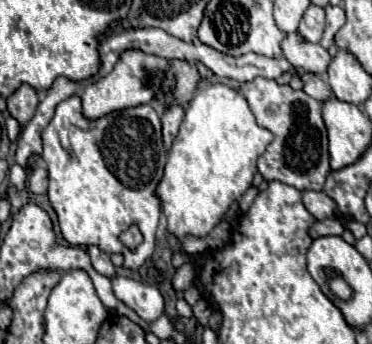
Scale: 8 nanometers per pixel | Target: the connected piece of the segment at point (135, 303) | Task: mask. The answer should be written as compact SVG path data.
M115 275L113 291L119 301L131 307L143 321L153 323L165 313L165 303L155 285L147 285L129 277Z

